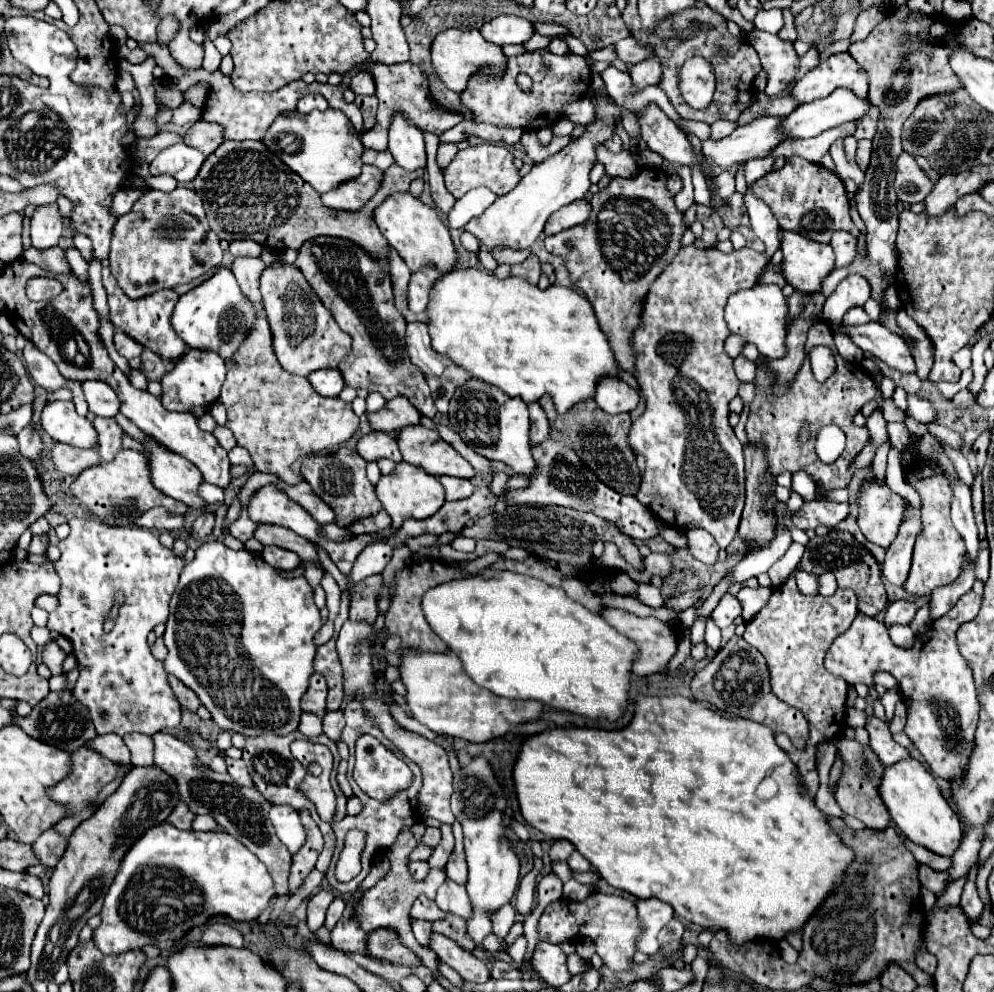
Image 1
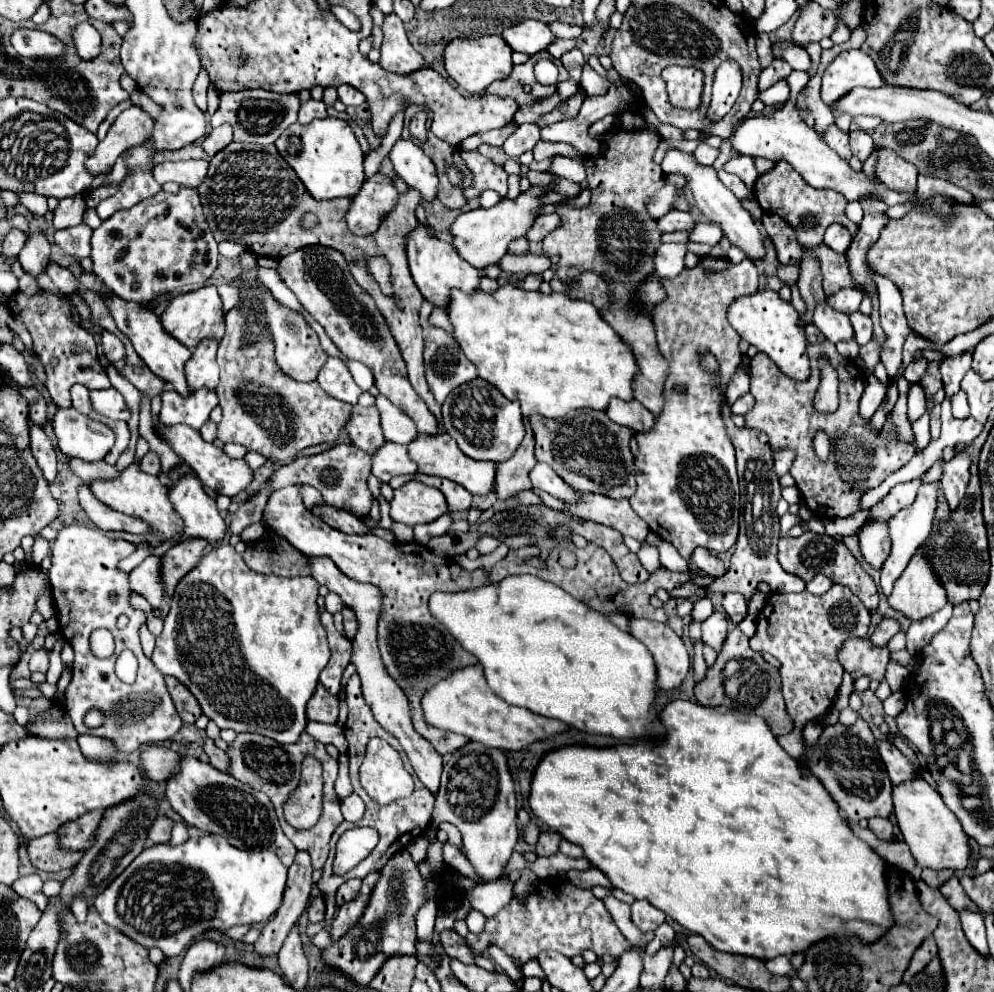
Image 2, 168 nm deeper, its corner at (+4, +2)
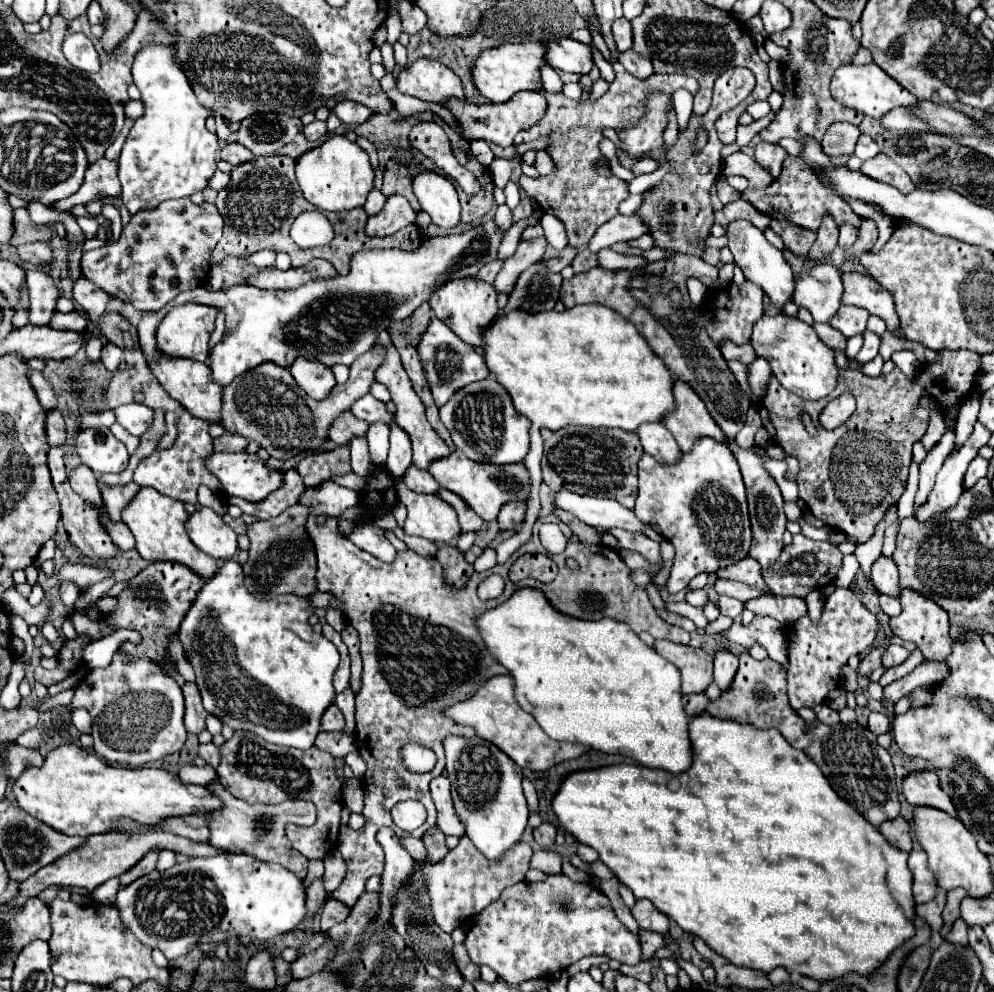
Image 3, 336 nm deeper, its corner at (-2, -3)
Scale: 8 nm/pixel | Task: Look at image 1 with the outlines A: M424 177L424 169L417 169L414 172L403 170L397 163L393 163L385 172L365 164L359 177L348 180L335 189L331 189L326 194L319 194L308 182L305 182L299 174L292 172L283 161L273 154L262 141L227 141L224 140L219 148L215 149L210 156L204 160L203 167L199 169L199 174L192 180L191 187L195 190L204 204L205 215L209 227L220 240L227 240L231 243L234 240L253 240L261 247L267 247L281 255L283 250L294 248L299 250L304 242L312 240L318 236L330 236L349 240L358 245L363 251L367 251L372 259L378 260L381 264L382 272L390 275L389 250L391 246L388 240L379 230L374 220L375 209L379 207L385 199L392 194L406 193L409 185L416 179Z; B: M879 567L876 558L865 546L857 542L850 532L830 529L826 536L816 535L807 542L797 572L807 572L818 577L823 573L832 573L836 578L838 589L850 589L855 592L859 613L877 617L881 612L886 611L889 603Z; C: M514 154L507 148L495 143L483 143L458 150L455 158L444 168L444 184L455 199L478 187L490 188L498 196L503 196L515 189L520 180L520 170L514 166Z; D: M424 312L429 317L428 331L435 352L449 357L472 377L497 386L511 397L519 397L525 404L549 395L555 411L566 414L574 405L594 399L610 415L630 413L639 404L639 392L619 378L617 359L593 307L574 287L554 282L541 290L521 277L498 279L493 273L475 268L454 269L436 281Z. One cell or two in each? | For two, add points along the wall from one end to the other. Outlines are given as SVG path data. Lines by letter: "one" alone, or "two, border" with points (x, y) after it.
A: two, border (384, 172), (378, 190), (357, 211), (328, 207), (321, 202), (320, 197), (322, 195)
B: one
C: one
D: two, border (619, 379), (603, 377), (595, 387), (594, 398)

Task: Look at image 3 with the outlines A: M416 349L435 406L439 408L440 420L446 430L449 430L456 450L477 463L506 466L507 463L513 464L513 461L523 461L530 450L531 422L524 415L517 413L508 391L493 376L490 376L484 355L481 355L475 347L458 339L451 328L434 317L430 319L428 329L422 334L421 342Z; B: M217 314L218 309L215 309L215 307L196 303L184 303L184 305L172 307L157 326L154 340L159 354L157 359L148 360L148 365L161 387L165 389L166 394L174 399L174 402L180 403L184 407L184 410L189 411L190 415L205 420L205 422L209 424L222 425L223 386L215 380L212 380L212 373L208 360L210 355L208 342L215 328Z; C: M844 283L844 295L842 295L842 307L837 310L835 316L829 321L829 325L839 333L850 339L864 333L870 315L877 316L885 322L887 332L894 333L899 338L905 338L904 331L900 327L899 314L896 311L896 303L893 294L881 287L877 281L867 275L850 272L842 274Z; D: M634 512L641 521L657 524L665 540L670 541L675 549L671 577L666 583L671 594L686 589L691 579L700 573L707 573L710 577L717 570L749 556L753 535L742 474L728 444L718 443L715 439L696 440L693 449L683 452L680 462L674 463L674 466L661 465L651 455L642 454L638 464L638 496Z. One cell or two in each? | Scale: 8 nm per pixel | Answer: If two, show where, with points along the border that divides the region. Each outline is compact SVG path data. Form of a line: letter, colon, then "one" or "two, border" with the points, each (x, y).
A: two, border (490, 376), (461, 386), (439, 408)
B: two, border (159, 353), (167, 357), (190, 358), (194, 361), (205, 361), (208, 363)
C: two, border (842, 304), (861, 306), (870, 314)
D: one

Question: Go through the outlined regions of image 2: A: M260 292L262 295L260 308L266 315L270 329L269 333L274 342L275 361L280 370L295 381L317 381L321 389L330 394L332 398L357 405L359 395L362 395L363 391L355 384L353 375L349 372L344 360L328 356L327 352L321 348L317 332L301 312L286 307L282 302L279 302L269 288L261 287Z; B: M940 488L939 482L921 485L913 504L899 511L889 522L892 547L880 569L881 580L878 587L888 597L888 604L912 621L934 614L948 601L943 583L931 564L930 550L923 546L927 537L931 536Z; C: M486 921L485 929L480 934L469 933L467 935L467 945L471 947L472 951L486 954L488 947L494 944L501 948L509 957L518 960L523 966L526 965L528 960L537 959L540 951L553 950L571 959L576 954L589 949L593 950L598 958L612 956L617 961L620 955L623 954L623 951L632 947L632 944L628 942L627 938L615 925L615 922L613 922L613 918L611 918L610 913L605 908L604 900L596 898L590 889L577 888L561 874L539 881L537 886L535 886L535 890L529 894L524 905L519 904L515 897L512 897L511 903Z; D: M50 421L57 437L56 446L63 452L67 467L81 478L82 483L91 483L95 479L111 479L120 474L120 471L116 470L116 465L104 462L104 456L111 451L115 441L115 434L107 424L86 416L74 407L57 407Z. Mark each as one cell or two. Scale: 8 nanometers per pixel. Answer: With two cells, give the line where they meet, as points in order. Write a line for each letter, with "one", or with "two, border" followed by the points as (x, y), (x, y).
A: two, border (330, 357), (318, 370), (316, 380)
B: two, border (922, 546), (910, 557), (902, 572), (893, 582), (888, 597)
C: one
D: two, border (66, 458), (72, 456), (86, 461), (103, 460)

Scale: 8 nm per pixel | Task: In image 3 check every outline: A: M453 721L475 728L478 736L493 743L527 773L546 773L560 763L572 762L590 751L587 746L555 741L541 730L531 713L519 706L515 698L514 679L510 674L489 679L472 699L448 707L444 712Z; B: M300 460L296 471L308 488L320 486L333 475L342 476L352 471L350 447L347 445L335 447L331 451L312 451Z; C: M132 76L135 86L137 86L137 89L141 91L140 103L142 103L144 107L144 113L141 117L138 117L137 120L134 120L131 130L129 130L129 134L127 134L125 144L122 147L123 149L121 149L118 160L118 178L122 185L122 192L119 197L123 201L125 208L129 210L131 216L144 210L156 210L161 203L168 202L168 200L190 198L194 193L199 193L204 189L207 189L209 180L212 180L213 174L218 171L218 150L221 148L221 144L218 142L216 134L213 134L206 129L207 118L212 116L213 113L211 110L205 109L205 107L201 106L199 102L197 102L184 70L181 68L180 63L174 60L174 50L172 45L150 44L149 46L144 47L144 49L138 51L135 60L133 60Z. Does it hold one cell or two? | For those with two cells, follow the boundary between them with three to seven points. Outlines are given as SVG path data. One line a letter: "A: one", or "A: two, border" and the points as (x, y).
A: one
B: one
C: one

